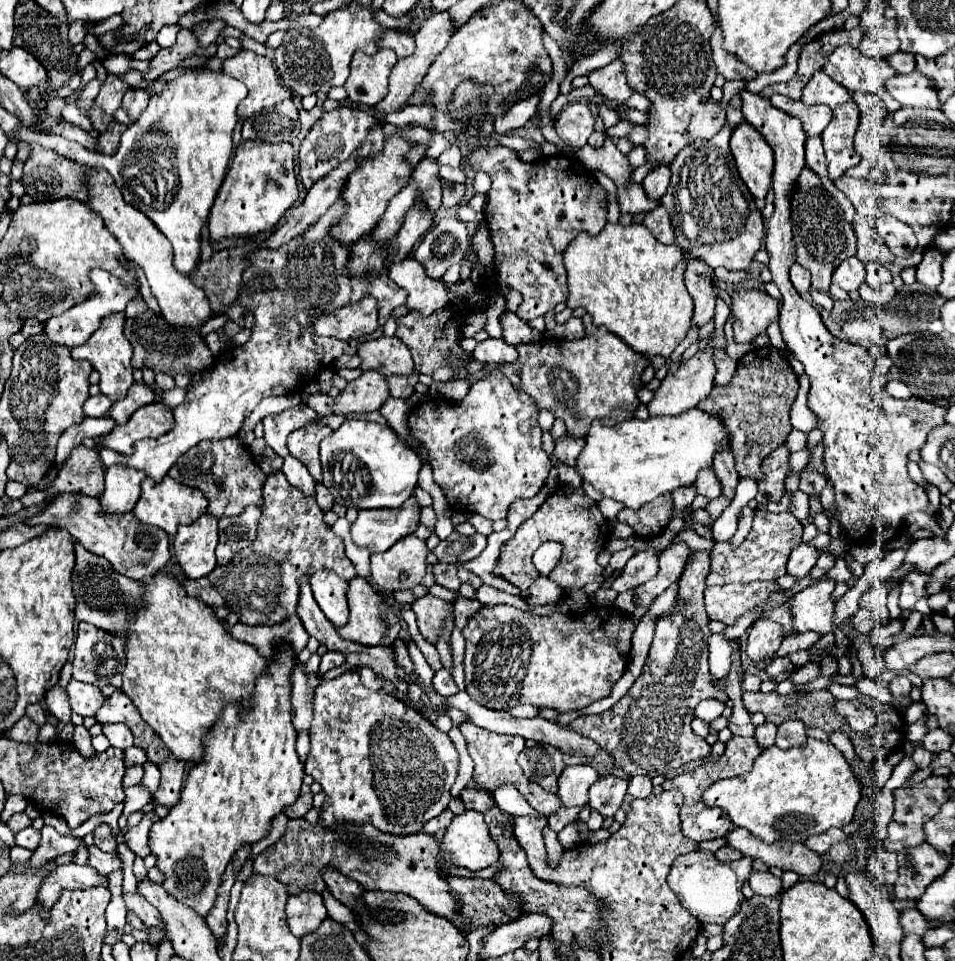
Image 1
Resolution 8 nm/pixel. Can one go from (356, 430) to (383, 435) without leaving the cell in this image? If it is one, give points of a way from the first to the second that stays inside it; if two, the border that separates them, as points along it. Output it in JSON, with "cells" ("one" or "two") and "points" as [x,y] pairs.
{"cells":"one","points":[[375,446]]}

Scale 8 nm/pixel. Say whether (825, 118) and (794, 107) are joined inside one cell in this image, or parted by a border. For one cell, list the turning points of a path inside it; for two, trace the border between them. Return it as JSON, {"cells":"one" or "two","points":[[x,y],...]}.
{"cells":"one","points":[[809,120]]}

